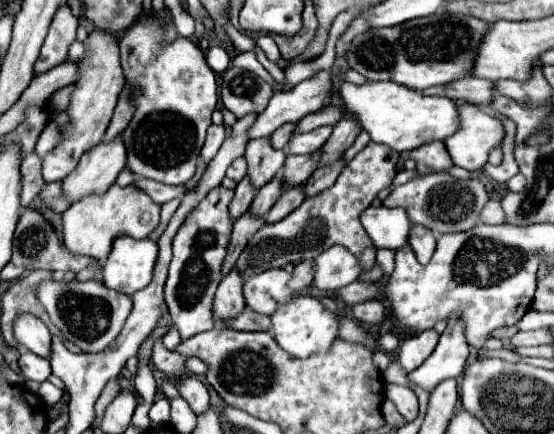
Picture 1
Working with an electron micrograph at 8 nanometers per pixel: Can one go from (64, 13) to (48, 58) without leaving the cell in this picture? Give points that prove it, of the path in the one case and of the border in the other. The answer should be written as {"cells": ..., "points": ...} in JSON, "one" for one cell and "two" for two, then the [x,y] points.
{"cells":"one","points":[[57,57]]}

